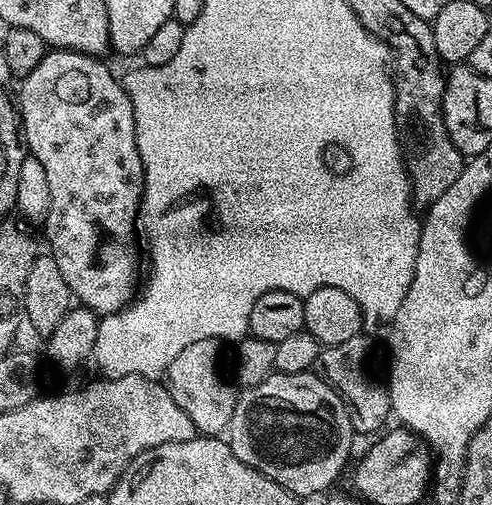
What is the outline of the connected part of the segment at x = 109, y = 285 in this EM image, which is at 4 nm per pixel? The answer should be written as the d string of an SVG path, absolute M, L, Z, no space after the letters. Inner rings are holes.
M52 49L45 52L44 58L34 71L30 71L22 78L18 85L18 104L20 117L24 120L24 134L28 144L28 152L38 163L42 163L46 170L46 179L50 183L50 207L47 217L43 218L44 233L48 236L47 252L58 263L62 271L62 279L70 287L73 298L83 308L91 309L97 315L117 313L133 300L138 293L138 281L136 285L136 268L142 265L142 257L136 254L138 249L138 218L140 216L140 201L144 198L144 168L142 167L142 155L138 155L138 143L134 131L134 111L130 107L130 99L126 95L123 84L115 77L100 57L92 57L88 53L79 53L73 49Z

